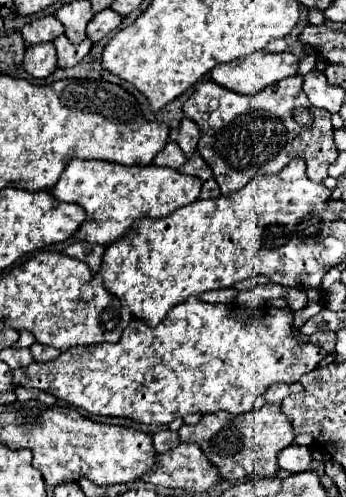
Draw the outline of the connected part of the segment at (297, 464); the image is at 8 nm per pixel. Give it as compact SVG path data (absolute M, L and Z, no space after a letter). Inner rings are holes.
M292 444L278 454L278 462L280 462L280 468L288 472L304 472L312 464L312 452L308 446Z

